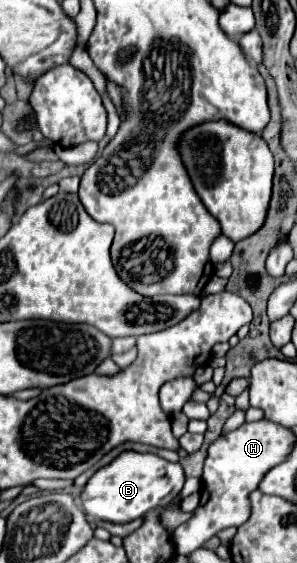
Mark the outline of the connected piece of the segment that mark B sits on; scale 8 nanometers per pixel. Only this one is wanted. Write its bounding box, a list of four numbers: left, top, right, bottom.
[80,452,184,522]

